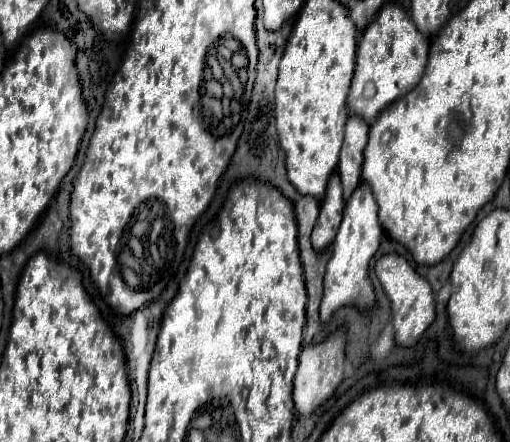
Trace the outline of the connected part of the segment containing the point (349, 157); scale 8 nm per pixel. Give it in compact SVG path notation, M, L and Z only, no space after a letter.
M349 117L345 125L345 139L339 157L339 175L343 185L343 197L349 199L353 189L361 181L361 165L363 165L363 149L367 145L369 125L361 121L361 117Z

